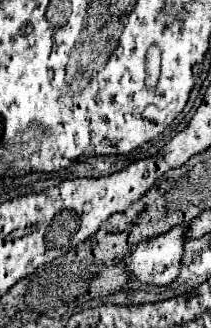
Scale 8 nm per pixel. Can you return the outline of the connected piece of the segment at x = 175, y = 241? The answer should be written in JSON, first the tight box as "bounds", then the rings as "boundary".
{"bounds":[115,226,187,286],"boundary":[[[175,226],[167,234],[149,238],[129,248],[129,252],[115,260],[123,264],[129,278],[149,284],[149,286],[165,286],[177,278],[181,256],[183,256],[183,240],[187,226]]]}

